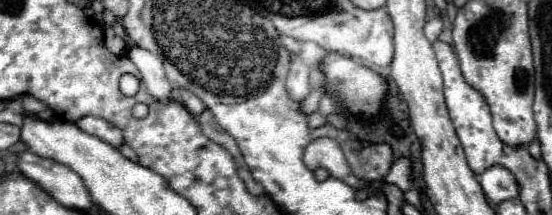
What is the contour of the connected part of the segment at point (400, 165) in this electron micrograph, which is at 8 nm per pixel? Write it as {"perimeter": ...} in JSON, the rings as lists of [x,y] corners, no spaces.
{"perimeter":[[[398,158],[392,164],[390,174],[384,178],[384,182],[396,184],[402,192],[412,188],[412,160],[410,158]]]}

